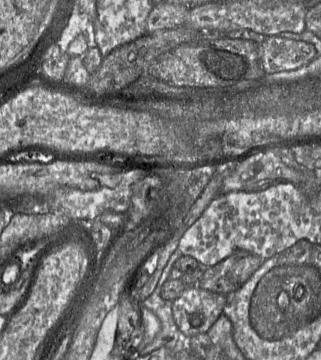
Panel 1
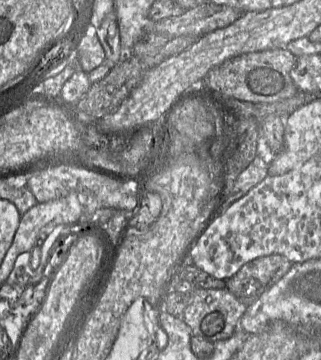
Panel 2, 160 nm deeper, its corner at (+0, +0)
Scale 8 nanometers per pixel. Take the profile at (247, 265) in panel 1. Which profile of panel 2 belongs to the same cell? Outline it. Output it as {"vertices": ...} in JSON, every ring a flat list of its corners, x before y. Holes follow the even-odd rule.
{"vertices":[[280,254,257,257,226,279,225,288,248,306,279,281,292,264,289,259]]}

